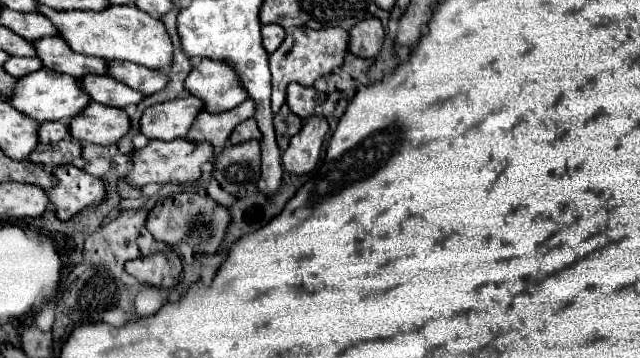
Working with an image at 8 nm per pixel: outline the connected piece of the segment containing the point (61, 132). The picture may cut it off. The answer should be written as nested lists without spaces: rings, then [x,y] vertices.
[[[41,123],[39,127],[39,143],[57,143],[61,139],[71,139],[65,123]]]

